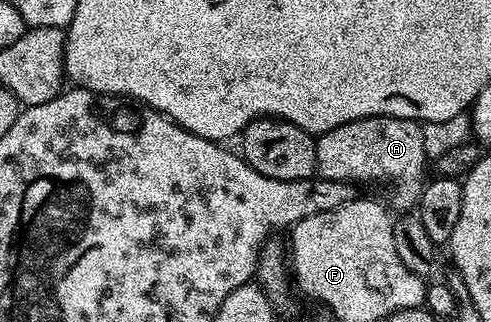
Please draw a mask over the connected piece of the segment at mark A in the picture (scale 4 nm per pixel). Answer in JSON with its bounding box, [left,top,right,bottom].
[315,116,429,212]

